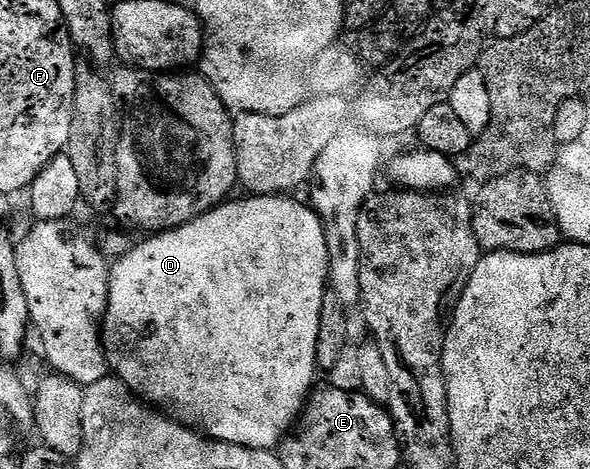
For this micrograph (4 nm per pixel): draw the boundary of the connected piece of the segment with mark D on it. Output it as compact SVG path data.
M281 194L281 195L279 195L279 196L254 196L254 195L249 195L249 196L248 196L248 197L247 197L247 198L244 198L244 199L248 199L248 200L236 200L236 199L237 199L237 198L232 198L232 199L229 199L229 200L228 200L228 201L227 201L227 202L225 202L225 203L222 203L222 204L220 204L220 205L219 205L219 206L218 206L218 207L217 207L217 208L211 208L211 210L210 210L210 211L209 211L209 212L204 212L204 213L202 213L202 214L201 214L201 216L197 216L197 217L196 217L196 219L194 219L194 220L192 220L192 221L190 221L190 222L189 222L189 224L184 224L184 225L183 225L183 226L182 226L182 227L180 227L180 228L170 228L170 229L168 229L168 231L167 231L167 232L162 232L162 233L159 233L159 234L152 234L152 235L149 235L149 236L148 236L148 237L147 237L147 238L144 238L144 241L142 241L142 242L141 242L141 244L140 244L140 241L139 241L139 243L137 243L137 244L136 244L136 245L135 245L135 246L133 246L133 247L132 247L132 248L131 248L131 250L130 250L130 251L128 251L128 252L127 252L127 253L126 253L126 255L125 255L125 256L121 256L121 257L119 257L119 259L117 259L117 260L116 260L116 261L115 261L115 263L113 263L113 264L112 264L112 265L111 265L111 268L110 268L110 271L109 271L109 298L108 298L108 307L107 307L107 308L106 308L106 310L105 310L105 312L104 312L104 317L103 317L103 321L102 321L102 341L103 341L103 351L104 351L104 353L105 353L105 355L106 355L106 356L107 356L107 357L108 357L108 367L109 367L109 369L111 369L111 371L112 371L112 372L113 372L113 373L114 373L114 375L115 375L115 377L116 377L116 379L118 379L118 380L121 380L121 382L123 382L123 383L124 383L124 384L125 384L125 386L126 386L126 387L127 387L127 388L128 388L128 391L129 391L129 392L131 392L131 393L132 393L132 395L133 395L133 396L135 396L135 397L137 397L137 398L139 398L139 399L140 399L140 400L141 400L141 401L144 401L144 402L147 402L147 403L148 403L148 404L149 404L149 405L152 405L152 406L155 406L155 407L156 407L156 408L157 408L157 409L159 409L159 411L161 411L161 412L163 412L163 413L165 413L165 414L167 414L167 415L168 415L168 416L169 416L169 417L171 417L171 419L173 419L173 420L175 420L175 421L176 421L176 423L178 423L178 424L183 424L183 425L184 425L184 427L185 427L185 428L191 428L191 429L193 429L193 430L195 430L195 431L197 431L197 432L199 432L199 433L201 433L201 434L203 434L203 435L205 435L205 436L207 436L207 437L209 437L209 438L211 438L211 439L213 439L213 440L220 440L220 441L221 441L221 442L222 442L222 443L223 443L223 444L237 444L237 445L238 445L238 446L242 446L242 447L243 447L243 448L250 448L250 449L253 449L253 450L272 450L272 449L275 449L275 448L276 448L276 447L277 447L277 445L279 445L279 444L280 444L280 443L281 443L281 441L283 441L283 439L284 439L284 437L285 437L285 436L287 436L287 435L288 435L288 433L289 433L289 431L290 431L290 429L291 429L291 428L292 428L292 427L293 427L293 425L295 425L295 423L296 423L296 421L297 421L297 419L298 419L298 417L299 417L299 415L300 415L300 413L301 413L301 412L303 412L303 410L304 410L304 405L305 405L305 403L306 403L306 401L307 401L307 399L308 399L308 397L309 397L309 395L310 395L310 393L311 393L311 392L312 392L312 391L313 391L313 388L314 388L314 383L313 383L313 384L312 384L312 379L314 379L314 378L315 378L315 376L316 376L316 375L318 375L318 369L317 369L317 366L316 366L316 347L317 347L317 346L318 346L318 334L319 334L319 333L320 333L320 311L321 311L321 310L322 310L322 302L323 302L323 301L324 301L324 293L325 293L325 291L326 291L326 289L327 289L327 288L328 288L328 251L327 251L327 250L326 250L326 236L325 236L325 234L324 234L324 223L323 223L323 222L321 222L321 220L320 220L320 219L319 219L319 218L318 218L318 214L317 214L317 213L316 213L316 211L315 211L315 210L314 210L314 209L312 209L312 207L311 207L311 206L309 206L309 205L308 205L308 204L307 204L307 203L304 203L304 204L299 204L299 202L298 202L298 201L296 201L296 200L292 200L292 199L296 199L296 198L289 198L289 197L288 197L288 196L287 196L287 195L284 195L284 194Z

